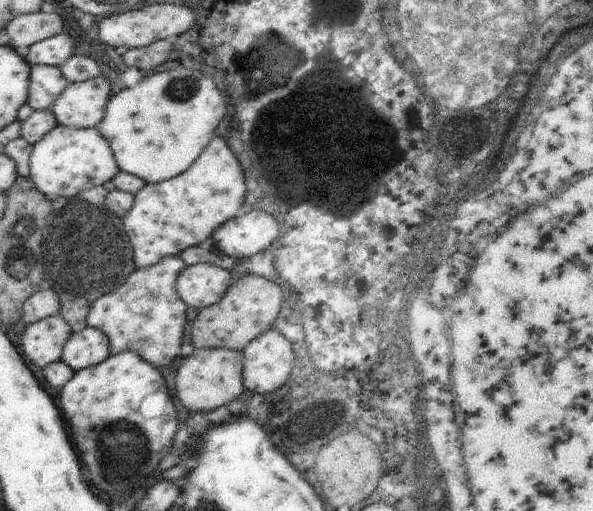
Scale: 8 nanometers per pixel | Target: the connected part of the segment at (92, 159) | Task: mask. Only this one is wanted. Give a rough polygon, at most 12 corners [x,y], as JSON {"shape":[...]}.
{"shape":[[58,125],[33,144],[30,178],[73,197],[121,171],[96,128]]}

